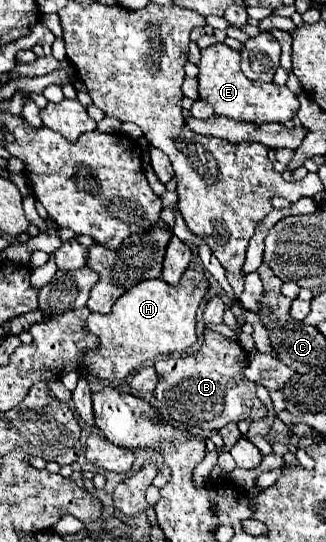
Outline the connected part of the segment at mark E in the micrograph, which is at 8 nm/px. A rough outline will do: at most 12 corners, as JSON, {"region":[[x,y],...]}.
{"region":[[226,44],[202,50],[198,96],[216,116],[288,122],[298,96],[252,82]]}

